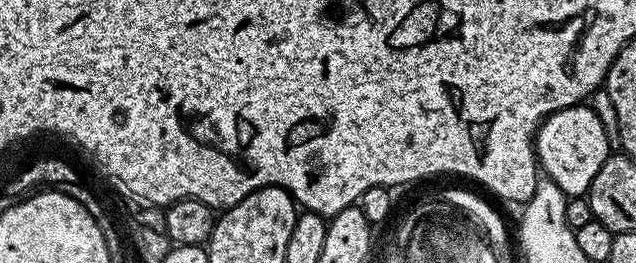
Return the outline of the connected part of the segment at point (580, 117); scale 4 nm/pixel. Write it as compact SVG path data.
M587 104L567 106L544 118L533 143L533 154L543 165L542 173L552 178L568 196L586 195L593 176L597 176L597 168L605 164L608 154L612 153L613 142L609 130L603 127L599 114L590 110Z

